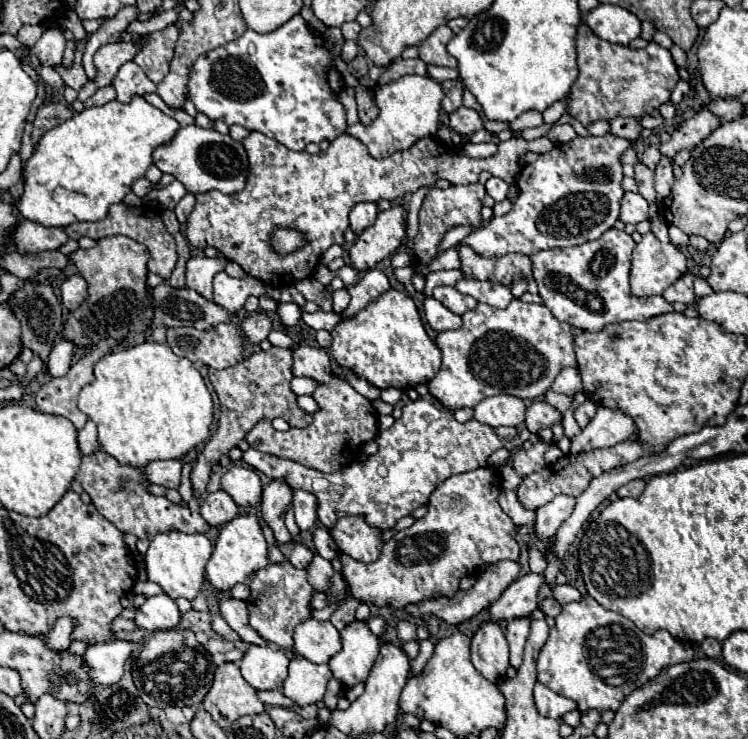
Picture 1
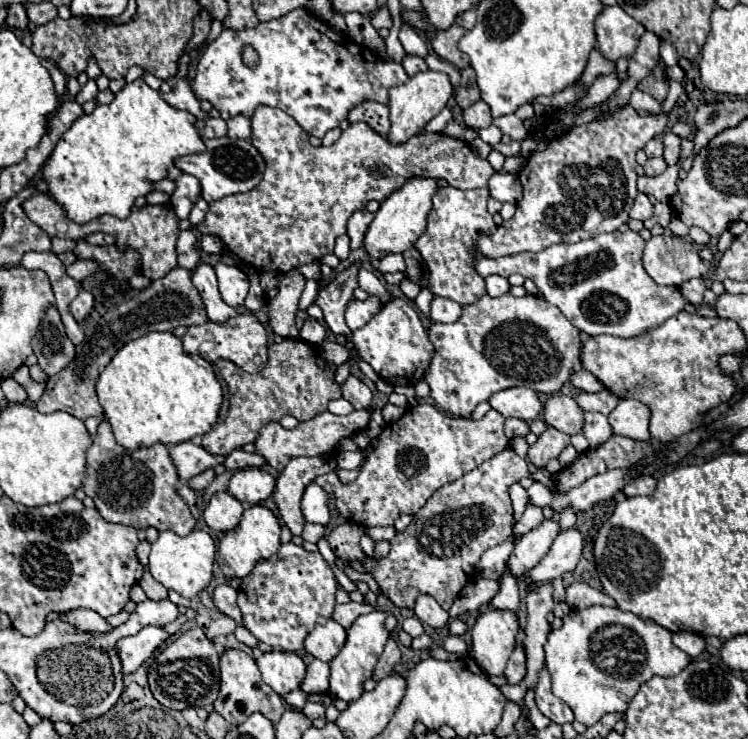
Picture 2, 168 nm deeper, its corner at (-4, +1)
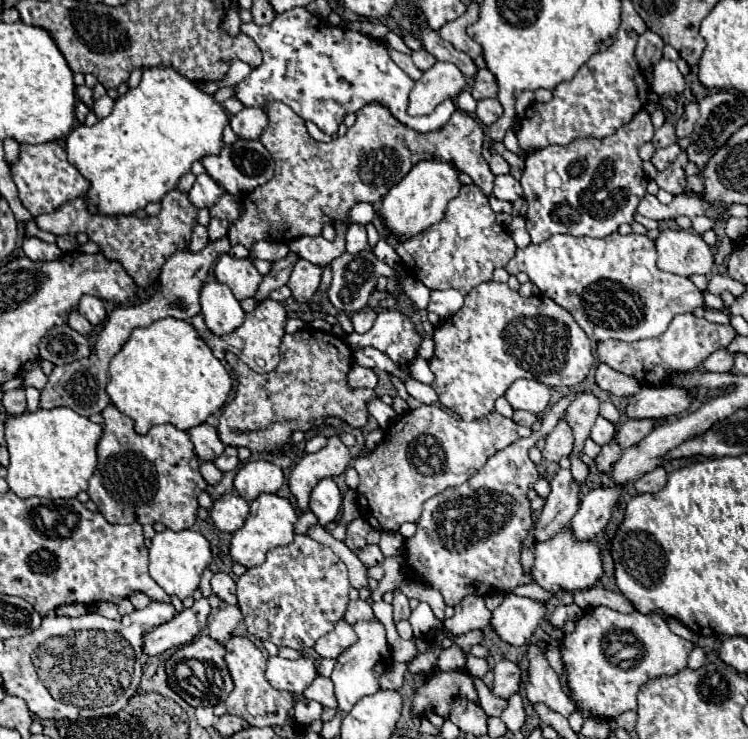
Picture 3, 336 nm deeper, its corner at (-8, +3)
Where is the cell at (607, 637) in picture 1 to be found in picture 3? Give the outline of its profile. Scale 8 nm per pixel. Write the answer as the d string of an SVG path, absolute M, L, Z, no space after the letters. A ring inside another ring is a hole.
M597 606L577 620L577 628L565 634L561 658L565 662L573 700L593 718L613 720L623 712L637 710L639 688L659 676L673 676L687 666L693 642L673 634L657 614L621 614L607 606Z

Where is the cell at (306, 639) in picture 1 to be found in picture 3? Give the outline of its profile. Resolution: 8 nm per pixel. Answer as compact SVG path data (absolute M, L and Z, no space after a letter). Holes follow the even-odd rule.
M339 620L331 632L327 632L315 642L315 650L323 658L337 658L341 652L345 652L355 642L357 642L357 634L353 626L347 624L345 620Z

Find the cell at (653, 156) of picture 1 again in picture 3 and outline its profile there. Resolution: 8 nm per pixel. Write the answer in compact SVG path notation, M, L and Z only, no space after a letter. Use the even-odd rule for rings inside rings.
M665 122L659 130L655 130L655 136L653 136L653 146L655 148L665 148L669 144L675 144L677 142L677 136L675 136L675 126L671 122Z

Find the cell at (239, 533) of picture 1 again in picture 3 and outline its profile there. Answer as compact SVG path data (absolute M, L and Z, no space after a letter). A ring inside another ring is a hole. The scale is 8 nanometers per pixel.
M261 494L251 502L249 518L245 520L243 528L237 530L231 538L231 558L245 568L259 566L265 560L265 554L277 546L287 546L295 538L295 522L297 522L297 510L287 498L281 498L277 494Z

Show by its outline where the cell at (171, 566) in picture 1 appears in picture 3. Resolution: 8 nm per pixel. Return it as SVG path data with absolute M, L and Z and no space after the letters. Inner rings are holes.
M167 528L165 532L155 534L151 540L149 574L169 596L177 596L179 600L191 596L197 590L199 578L209 564L211 564L211 548L209 542L199 532L193 530L173 532Z

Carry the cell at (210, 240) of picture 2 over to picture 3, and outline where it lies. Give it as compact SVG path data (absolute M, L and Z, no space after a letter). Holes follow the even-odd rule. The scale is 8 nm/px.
M211 218L209 222L209 238L211 240L219 240L227 234L229 230L229 222L227 220L221 220L221 218Z

